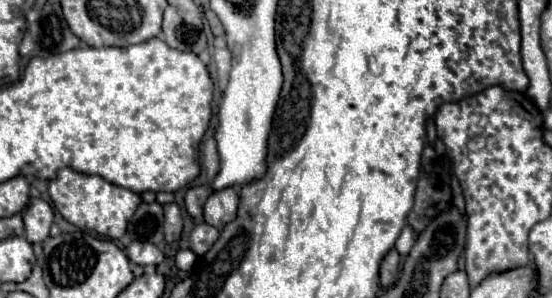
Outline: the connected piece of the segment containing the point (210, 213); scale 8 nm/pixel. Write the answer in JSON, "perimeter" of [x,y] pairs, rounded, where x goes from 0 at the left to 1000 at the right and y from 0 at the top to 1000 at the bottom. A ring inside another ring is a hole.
{"perimeter":[[[408,628],[400,641],[386,641],[371,674],[371,742],[393,768],[404,768],[429,715],[433,661],[422,628]]]}

